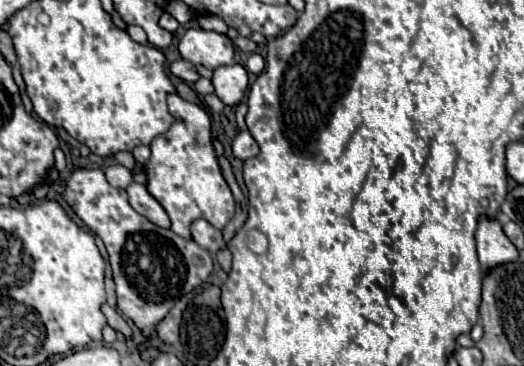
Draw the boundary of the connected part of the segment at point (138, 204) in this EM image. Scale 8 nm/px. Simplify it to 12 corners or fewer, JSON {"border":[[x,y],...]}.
{"border":[[145,184],[127,186],[135,212],[161,228],[169,228],[169,216],[149,194]]}

